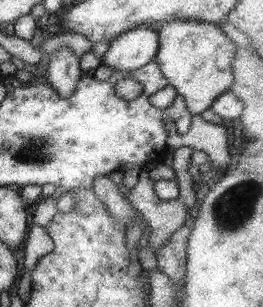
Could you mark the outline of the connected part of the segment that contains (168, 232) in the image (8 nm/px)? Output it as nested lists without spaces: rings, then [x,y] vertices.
[[[141,169],[139,174],[138,183],[131,189],[128,201],[137,210],[140,210],[144,217],[149,221],[148,233],[144,244],[153,248],[153,252],[156,253],[157,249],[176,231],[184,226],[187,218],[190,218],[188,209],[182,201],[182,198],[178,196],[175,200],[162,201],[154,191],[152,180],[149,178],[149,170]]]

